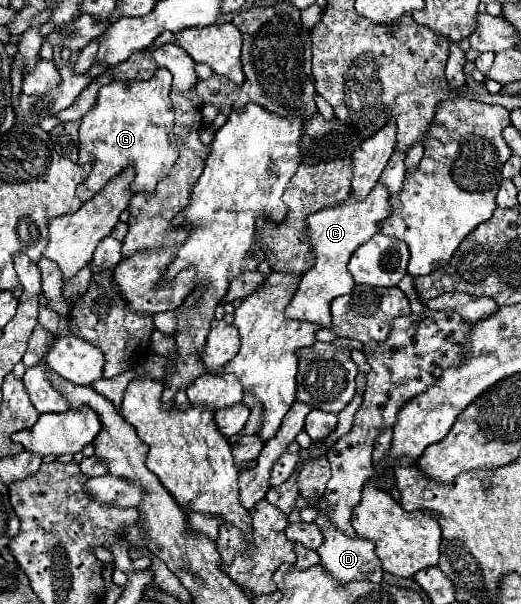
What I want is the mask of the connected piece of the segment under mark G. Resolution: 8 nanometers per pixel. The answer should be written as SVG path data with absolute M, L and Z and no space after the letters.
M165 68L157 70L151 80L145 80L145 82L137 82L137 80L121 80L119 82L117 80L99 90L97 104L93 106L91 112L87 112L83 116L81 126L79 126L79 142L81 142L79 144L79 160L91 158L91 166L93 166L91 174L83 182L83 186L87 190L99 192L101 188L105 188L105 184L109 180L113 180L113 176L119 176L121 170L127 166L135 168L135 180L133 180L133 190L131 190L133 194L137 194L137 192L153 194L157 184L161 180L165 180L169 168L177 160L177 148L171 148L171 144L173 144L173 108L171 108L169 90L171 90L171 74Z

